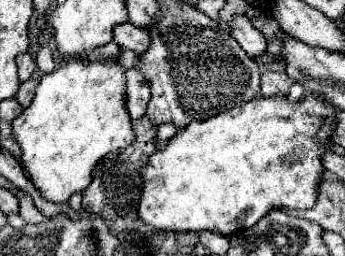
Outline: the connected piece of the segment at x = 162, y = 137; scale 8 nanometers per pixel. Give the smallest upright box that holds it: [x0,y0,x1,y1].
[157,123,177,147]

